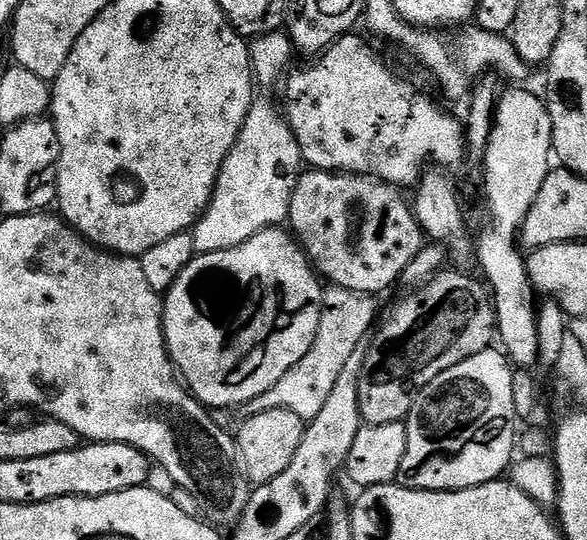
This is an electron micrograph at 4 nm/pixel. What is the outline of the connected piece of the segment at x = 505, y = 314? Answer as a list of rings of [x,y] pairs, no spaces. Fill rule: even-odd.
[[[508,91],[501,94],[499,103],[496,104],[496,118],[492,125],[488,148],[482,160],[484,166],[484,199],[488,202],[488,215],[492,220],[488,228],[477,238],[474,243],[474,259],[480,262],[480,271],[487,290],[494,296],[496,309],[496,329],[498,339],[502,344],[509,360],[517,368],[528,369],[540,358],[538,353],[538,325],[536,324],[537,300],[534,298],[531,283],[528,282],[528,264],[525,256],[520,256],[521,248],[518,246],[518,236],[523,227],[542,185],[546,181],[550,170],[552,153],[552,126],[547,102],[528,91]]]

